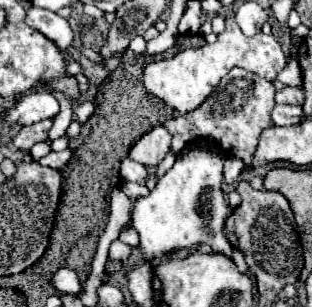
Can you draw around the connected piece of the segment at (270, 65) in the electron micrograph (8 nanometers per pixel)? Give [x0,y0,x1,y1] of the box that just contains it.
[142,16,286,114]

